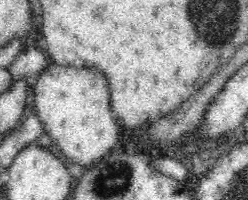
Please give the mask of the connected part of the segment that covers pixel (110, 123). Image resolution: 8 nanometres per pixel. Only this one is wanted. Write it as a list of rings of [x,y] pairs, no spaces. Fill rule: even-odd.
[[[51,63],[34,81],[33,87],[35,103],[32,111],[69,163],[89,168],[112,153],[121,130],[111,110],[111,91],[107,87],[107,79],[103,79],[101,71],[73,69],[69,65]]]

